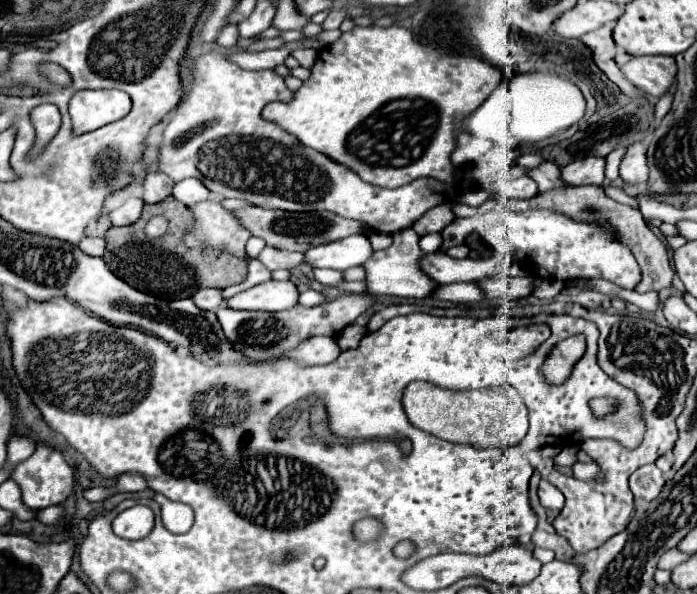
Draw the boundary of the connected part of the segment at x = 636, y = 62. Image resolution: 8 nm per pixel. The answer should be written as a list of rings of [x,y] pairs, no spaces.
[[[634,56],[622,66],[624,76],[644,94],[660,98],[676,84],[676,60],[672,56]]]

